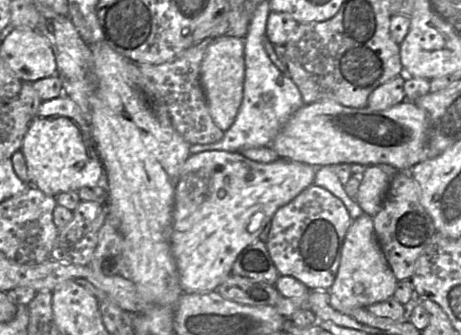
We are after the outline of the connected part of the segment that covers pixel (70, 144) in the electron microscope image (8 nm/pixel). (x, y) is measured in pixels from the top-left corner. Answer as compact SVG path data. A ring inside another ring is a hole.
M66 95L42 102L23 139L21 152L26 160L29 186L35 186L47 195L77 191L85 186L107 186L106 171L91 127L82 115L80 107Z

